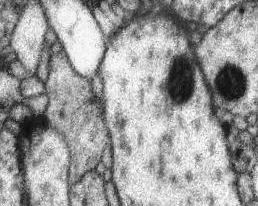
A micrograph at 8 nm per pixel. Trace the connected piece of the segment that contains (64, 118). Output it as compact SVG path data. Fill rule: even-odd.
M63 48L51 57L49 76L45 84L45 93L49 98L49 102L42 116L44 116L47 125L57 129L65 136L70 146L72 156L70 184L73 186L85 174L97 168L105 148L111 144L110 130L107 128L103 115L105 101L95 97L95 92L91 88L91 79L85 78L74 69ZM101 105L102 113L99 112L99 106Z

